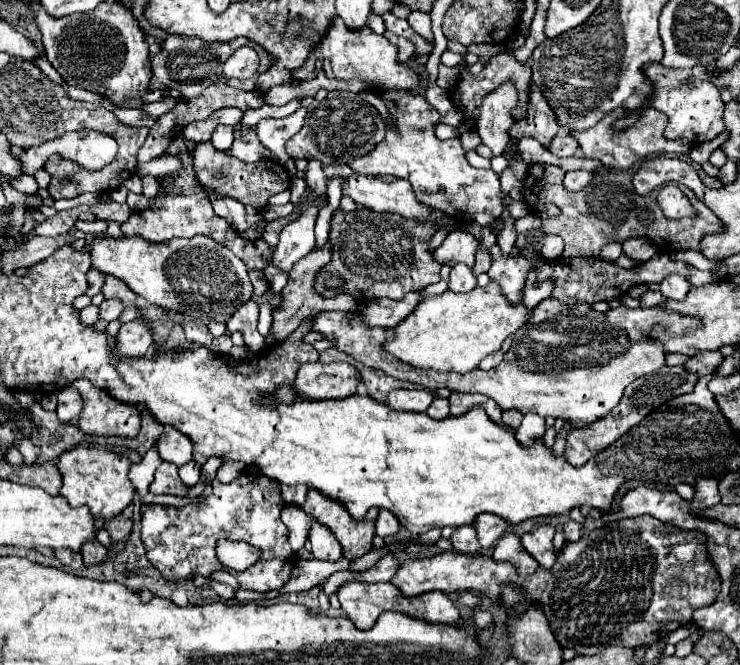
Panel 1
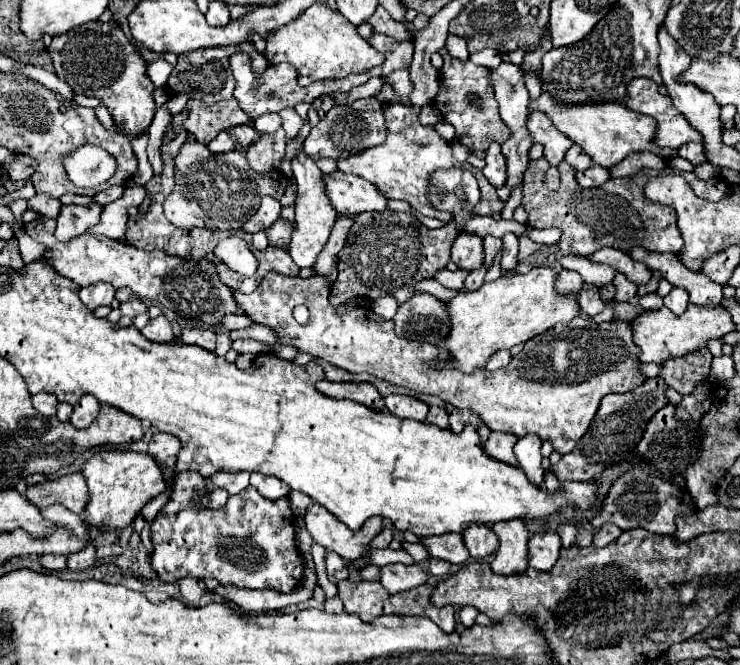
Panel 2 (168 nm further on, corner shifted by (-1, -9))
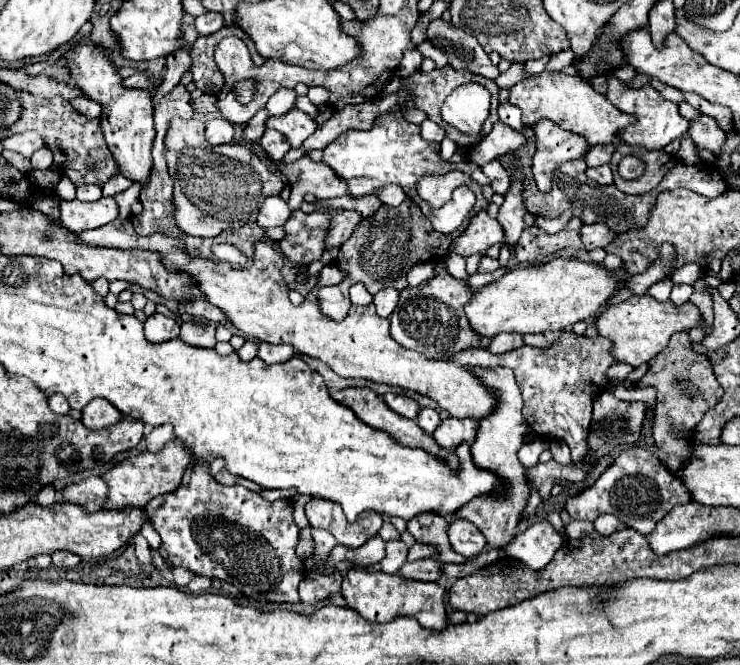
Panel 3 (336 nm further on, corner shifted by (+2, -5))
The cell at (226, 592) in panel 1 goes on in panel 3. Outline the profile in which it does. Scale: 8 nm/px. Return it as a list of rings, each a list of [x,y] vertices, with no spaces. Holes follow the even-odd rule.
[[[349,569],[343,577],[341,593],[347,601],[347,607],[355,609],[363,619],[387,623],[395,617],[409,615],[415,617],[423,627],[443,631],[447,627],[447,611],[445,611],[445,589],[439,583],[417,583],[401,579],[397,573],[387,575],[381,571],[367,573],[363,569]]]

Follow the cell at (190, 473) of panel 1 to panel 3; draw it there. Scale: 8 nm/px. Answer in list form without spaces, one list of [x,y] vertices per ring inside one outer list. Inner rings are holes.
[[[189,465],[183,473],[183,481],[181,485],[175,489],[175,491],[169,491],[161,497],[155,497],[151,499],[147,505],[145,505],[145,511],[155,527],[155,531],[161,535],[161,547],[159,547],[159,553],[161,557],[165,559],[165,563],[169,563],[171,567],[183,567],[183,569],[189,569],[197,575],[205,575],[205,577],[211,577],[211,579],[221,579],[221,581],[227,581],[227,583],[233,583],[243,595],[255,599],[255,601],[271,601],[271,603],[299,603],[299,593],[297,593],[297,585],[299,581],[303,579],[303,573],[305,573],[305,567],[303,567],[303,561],[295,555],[295,547],[297,547],[297,541],[299,541],[299,527],[295,525],[293,521],[293,503],[289,499],[279,499],[279,501],[265,501],[259,493],[255,491],[249,491],[245,487],[223,487],[219,485],[211,475],[209,475],[209,465]]]

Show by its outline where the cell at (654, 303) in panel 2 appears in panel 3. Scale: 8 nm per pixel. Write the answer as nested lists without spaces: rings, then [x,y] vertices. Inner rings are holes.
[[[661,279],[661,281],[657,281],[655,285],[651,285],[647,293],[649,293],[653,299],[657,299],[657,301],[669,301],[671,287],[673,287],[671,279]]]

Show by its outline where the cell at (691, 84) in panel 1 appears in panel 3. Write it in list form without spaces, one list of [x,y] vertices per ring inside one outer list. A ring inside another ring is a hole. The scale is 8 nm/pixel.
[[[611,77],[607,81],[607,93],[605,97],[623,113],[631,113],[637,117],[637,121],[627,127],[625,131],[619,133],[621,141],[629,143],[629,145],[643,145],[645,149],[663,149],[667,143],[671,143],[673,139],[685,135],[689,131],[689,121],[679,113],[679,105],[673,101],[667,101],[657,89],[653,89],[651,85],[645,87],[629,87],[627,83]]]

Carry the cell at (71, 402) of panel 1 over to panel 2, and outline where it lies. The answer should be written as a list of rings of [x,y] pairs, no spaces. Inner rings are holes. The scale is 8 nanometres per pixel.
[[[84,395],[84,399],[80,399],[80,403],[74,407],[70,423],[76,429],[86,429],[98,417],[98,413],[100,413],[100,401],[92,395]]]

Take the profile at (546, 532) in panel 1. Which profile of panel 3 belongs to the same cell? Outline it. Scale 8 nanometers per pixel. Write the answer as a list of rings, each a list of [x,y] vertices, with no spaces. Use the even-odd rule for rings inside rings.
[[[549,521],[535,523],[525,531],[517,533],[505,553],[533,571],[541,571],[555,555],[555,551],[563,545],[563,537],[551,527]]]

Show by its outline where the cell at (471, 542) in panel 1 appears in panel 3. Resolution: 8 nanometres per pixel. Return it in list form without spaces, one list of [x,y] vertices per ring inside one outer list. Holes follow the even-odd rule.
[[[433,513],[417,515],[415,519],[411,519],[407,523],[407,531],[419,543],[429,543],[429,545],[437,547],[437,557],[441,563],[465,563],[465,557],[457,555],[457,551],[453,551],[449,539],[447,539],[447,527],[449,527],[449,521],[441,515],[433,515]]]

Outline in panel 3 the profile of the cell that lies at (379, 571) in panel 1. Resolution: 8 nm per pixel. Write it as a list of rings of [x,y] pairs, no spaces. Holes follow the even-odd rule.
[[[435,557],[405,563],[399,575],[405,579],[415,579],[415,581],[437,581],[441,577],[441,563]]]

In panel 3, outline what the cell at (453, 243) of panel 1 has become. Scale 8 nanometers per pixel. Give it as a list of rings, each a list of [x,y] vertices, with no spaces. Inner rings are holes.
[[[481,211],[471,219],[469,227],[457,239],[453,239],[451,251],[463,257],[469,257],[475,253],[485,255],[485,251],[491,245],[501,243],[501,241],[503,241],[503,231],[497,219],[491,219],[485,211]]]

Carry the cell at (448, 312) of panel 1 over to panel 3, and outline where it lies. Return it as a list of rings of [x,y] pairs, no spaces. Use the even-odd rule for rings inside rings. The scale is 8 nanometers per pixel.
[[[551,259],[543,265],[519,267],[491,281],[477,291],[465,305],[469,325],[481,339],[493,339],[499,333],[545,333],[565,331],[577,321],[595,315],[601,303],[623,285],[623,277],[611,275],[603,265],[583,263],[577,259]]]

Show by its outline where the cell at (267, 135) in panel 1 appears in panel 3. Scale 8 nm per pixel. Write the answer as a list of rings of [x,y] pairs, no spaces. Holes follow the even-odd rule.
[[[281,89],[281,91],[277,91],[275,95],[269,97],[265,109],[271,115],[283,115],[285,111],[289,111],[289,107],[295,105],[295,99],[297,99],[297,95],[295,95],[293,89]]]

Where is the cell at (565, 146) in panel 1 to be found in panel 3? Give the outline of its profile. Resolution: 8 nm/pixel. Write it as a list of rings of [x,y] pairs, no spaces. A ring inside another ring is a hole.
[[[603,145],[603,147],[589,147],[589,151],[585,153],[585,163],[587,167],[599,167],[603,163],[609,163],[611,153],[615,151],[615,145]]]

